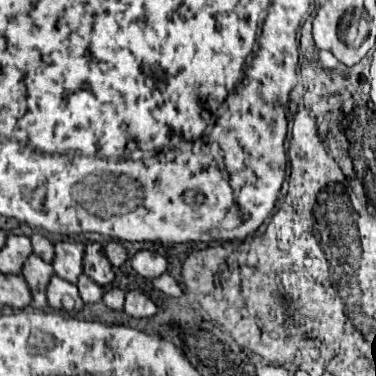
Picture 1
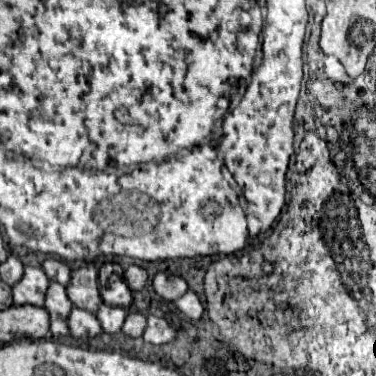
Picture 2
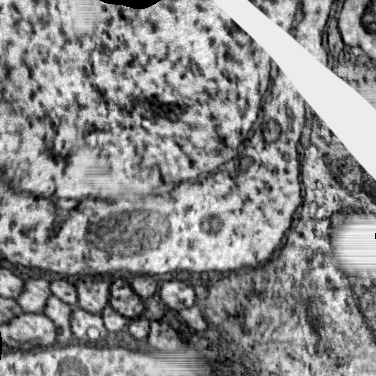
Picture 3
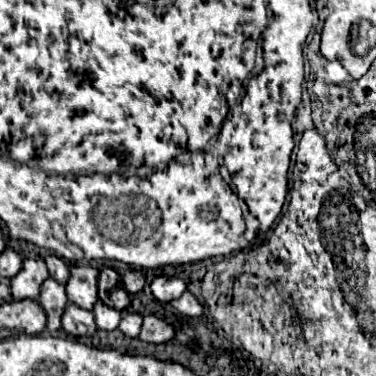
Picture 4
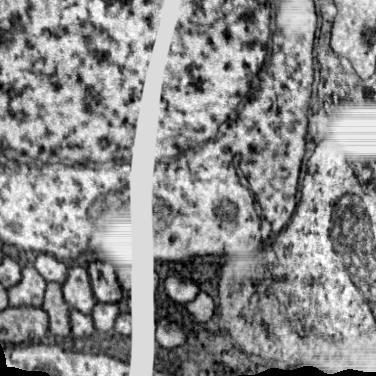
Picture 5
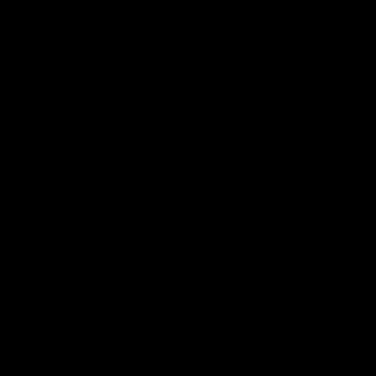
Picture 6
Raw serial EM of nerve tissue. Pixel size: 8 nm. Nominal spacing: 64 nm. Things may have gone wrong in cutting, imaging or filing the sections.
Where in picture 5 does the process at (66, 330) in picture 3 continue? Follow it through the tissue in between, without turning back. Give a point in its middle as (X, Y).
(54, 305)

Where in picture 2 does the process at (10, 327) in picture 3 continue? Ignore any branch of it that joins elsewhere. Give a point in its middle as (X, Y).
(15, 322)

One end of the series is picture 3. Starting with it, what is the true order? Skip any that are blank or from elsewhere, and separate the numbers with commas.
3, 1, 4, 2, 5

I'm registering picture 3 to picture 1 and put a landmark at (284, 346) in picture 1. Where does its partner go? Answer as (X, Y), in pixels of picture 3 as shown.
(313, 372)

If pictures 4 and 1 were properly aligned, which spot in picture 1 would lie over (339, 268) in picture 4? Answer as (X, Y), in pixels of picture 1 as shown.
(331, 264)

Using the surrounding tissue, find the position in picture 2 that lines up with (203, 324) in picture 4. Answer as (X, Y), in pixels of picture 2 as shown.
(202, 327)

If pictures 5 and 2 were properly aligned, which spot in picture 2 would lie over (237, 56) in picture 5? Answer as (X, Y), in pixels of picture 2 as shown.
(225, 54)

